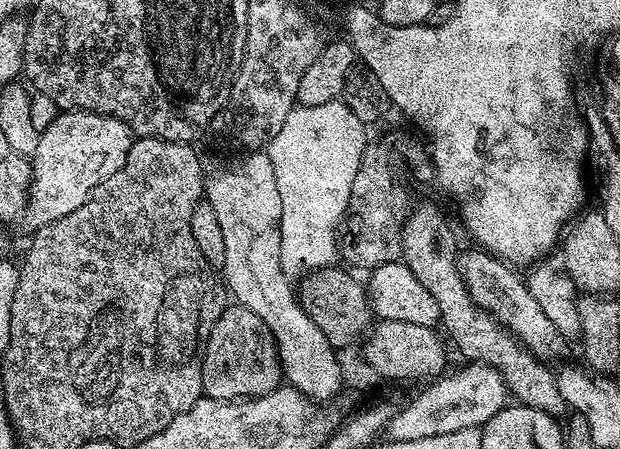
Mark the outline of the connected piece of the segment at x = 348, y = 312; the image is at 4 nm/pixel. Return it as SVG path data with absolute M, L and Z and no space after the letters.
M337 265L324 266L321 270L309 271L306 283L302 290L297 291L297 298L304 312L324 332L324 336L330 341L331 346L341 348L341 346L350 346L362 333L367 333L371 325L372 311L370 309L370 299L366 292L366 287L360 281L357 282L351 271L338 270Z

